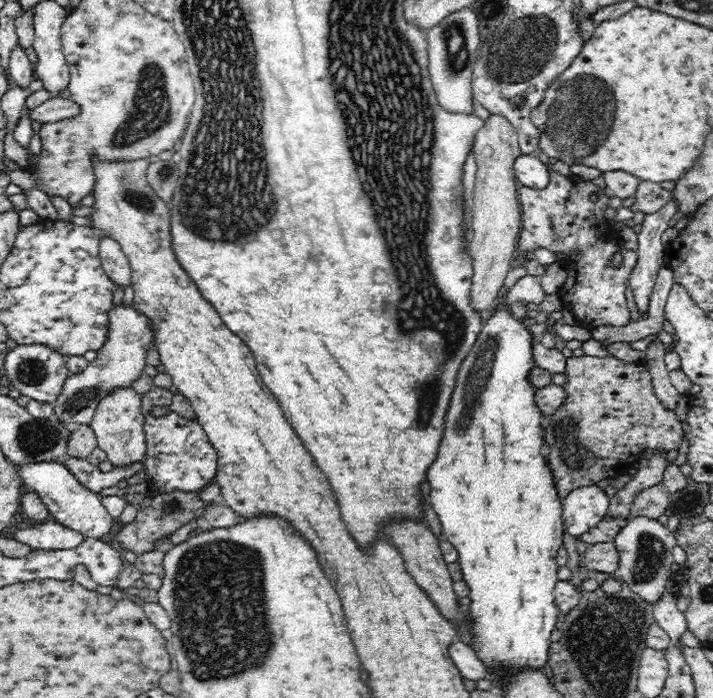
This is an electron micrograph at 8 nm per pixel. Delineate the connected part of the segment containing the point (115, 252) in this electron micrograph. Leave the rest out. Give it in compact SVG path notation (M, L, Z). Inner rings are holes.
M105 236L99 245L99 259L106 276L120 288L131 285L132 275L129 260L116 240Z

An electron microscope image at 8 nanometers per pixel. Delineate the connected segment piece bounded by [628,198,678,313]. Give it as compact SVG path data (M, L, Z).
M670 199L660 210L653 212L652 214L645 215L645 219L641 222L642 230L638 234L639 248L636 250L638 255L638 260L634 270L630 272L630 278L628 282L630 283L630 288L632 291L632 296L634 300L630 305L636 305L638 312L647 312L648 304L650 302L650 296L652 296L652 290L654 288L658 272L660 268L665 264L665 248L662 245L662 234L668 229L668 222L673 216L678 217L678 203L674 199Z

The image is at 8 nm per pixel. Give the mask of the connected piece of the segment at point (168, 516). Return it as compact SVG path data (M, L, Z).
M175 491L154 496L152 505L139 510L134 522L122 525L120 531L115 533L118 542L124 548L124 555L130 558L150 550L163 549L165 551L170 535L191 521L204 518L204 509L211 502L202 500L199 493Z

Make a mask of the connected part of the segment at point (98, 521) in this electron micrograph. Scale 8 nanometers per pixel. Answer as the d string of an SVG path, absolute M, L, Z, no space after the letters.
M62 460L40 462L16 467L22 480L24 491L34 492L48 508L51 518L59 524L95 539L108 537L112 533L113 518L102 504L98 493L91 492L82 486L76 476L70 474Z

